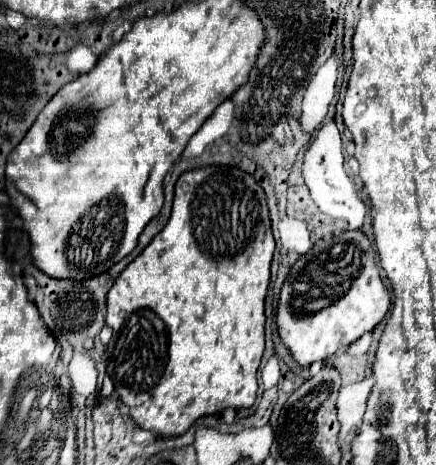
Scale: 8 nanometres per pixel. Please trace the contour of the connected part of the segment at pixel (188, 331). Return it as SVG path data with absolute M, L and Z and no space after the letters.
M207 165L193 171L183 173L183 177L175 183L175 199L173 199L173 211L171 219L163 227L161 233L153 237L153 241L131 261L113 287L107 293L107 325L113 329L113 337L107 345L107 375L111 377L115 391L119 399L129 407L129 415L135 419L135 423L143 429L149 429L159 435L181 435L185 433L201 415L213 415L221 413L227 407L239 409L239 407L251 407L255 403L257 395L257 369L263 357L265 339L263 339L263 327L265 327L265 297L269 291L271 281L271 259L275 251L275 241L271 233L271 219L269 219L269 207L263 187L249 175L247 171L239 167L227 167L227 165Z

